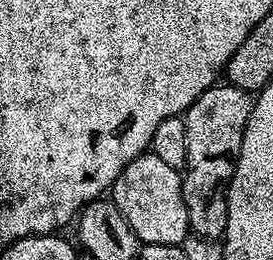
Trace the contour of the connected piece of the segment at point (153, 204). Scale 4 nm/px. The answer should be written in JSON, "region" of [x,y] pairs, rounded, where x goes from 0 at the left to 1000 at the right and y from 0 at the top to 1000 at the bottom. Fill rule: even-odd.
{"region":[[[535,592],[495,608],[436,669],[414,704],[407,765],[414,788],[465,838],[465,869],[516,938],[659,938],[700,900],[685,792],[670,777],[663,727],[667,665],[612,638],[579,600]]]}

